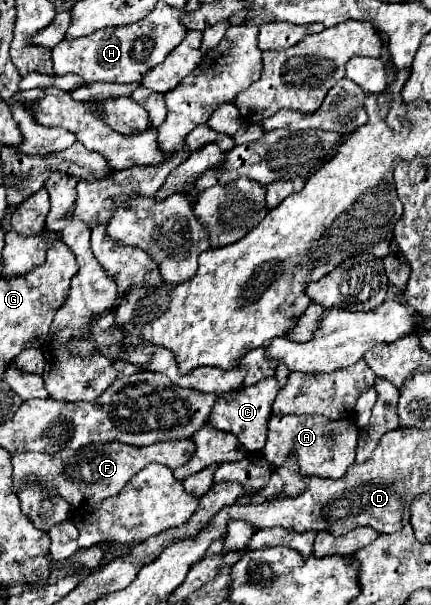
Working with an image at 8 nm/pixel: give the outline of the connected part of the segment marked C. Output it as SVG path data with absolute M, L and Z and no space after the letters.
M274 377L262 379L256 385L242 385L236 391L224 393L224 399L216 401L216 407L212 407L212 415L208 417L208 423L220 431L234 433L238 441L248 449L248 451L262 451L266 443L266 431L268 431L268 419L272 411L274 397L278 393L278 381Z

